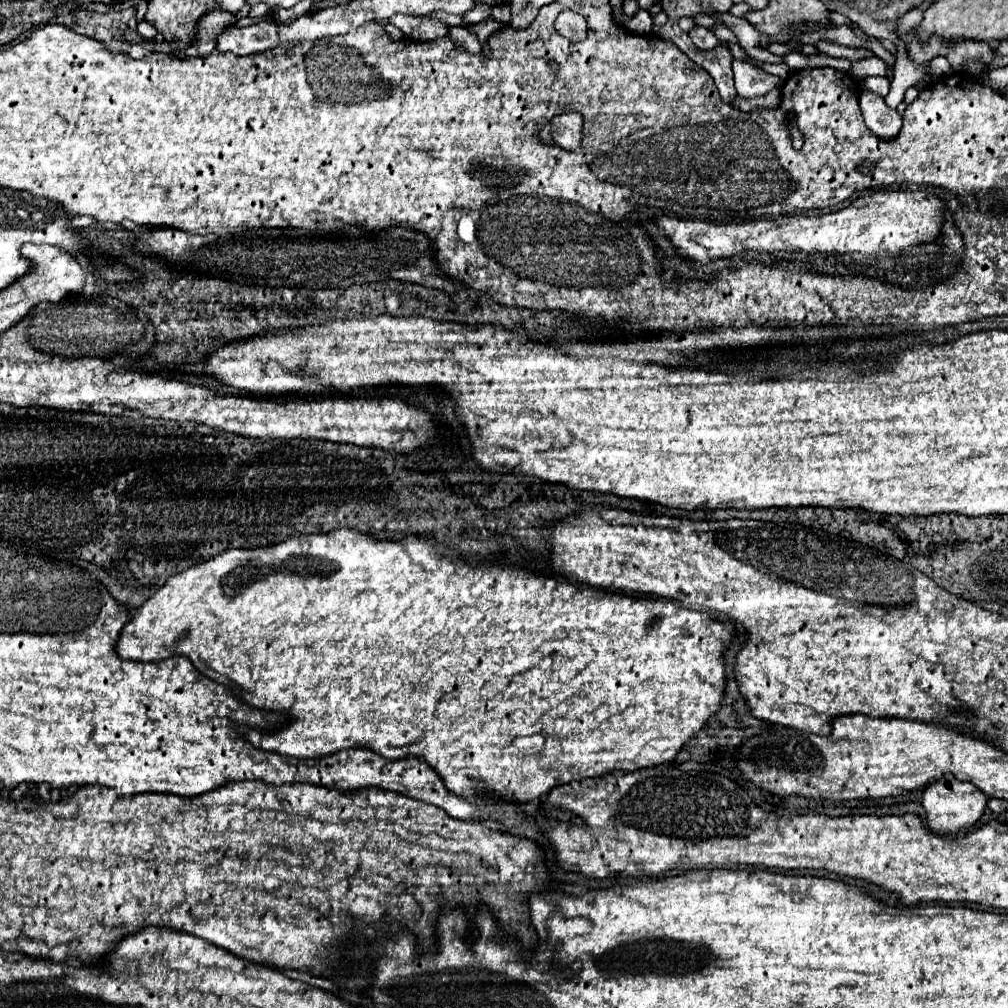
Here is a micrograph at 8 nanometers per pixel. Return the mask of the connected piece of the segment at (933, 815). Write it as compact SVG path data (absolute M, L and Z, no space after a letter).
M944 775L940 781L928 785L922 793L922 805L926 809L926 823L930 829L934 829L940 835L948 835L948 833L958 833L960 829L968 829L972 827L984 813L988 803L988 797L976 789L976 785L972 783L964 783L958 781L952 775Z

